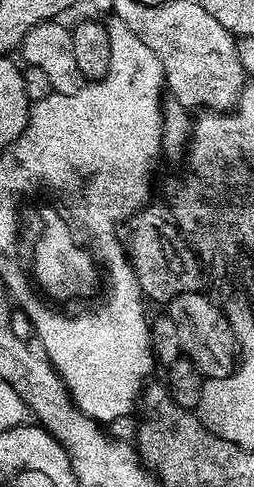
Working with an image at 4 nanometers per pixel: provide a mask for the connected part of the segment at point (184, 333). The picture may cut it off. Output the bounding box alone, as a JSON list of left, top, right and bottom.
[169,292,237,379]

